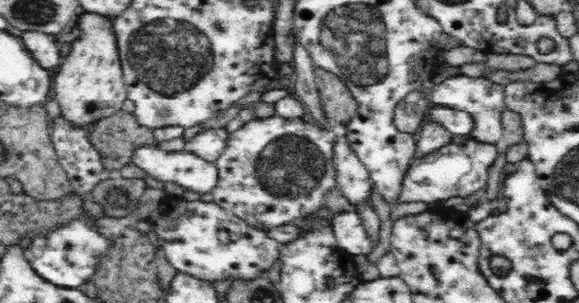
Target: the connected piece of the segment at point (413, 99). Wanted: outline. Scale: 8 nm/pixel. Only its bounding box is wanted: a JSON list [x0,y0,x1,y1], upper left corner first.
[393,89,430,132]

